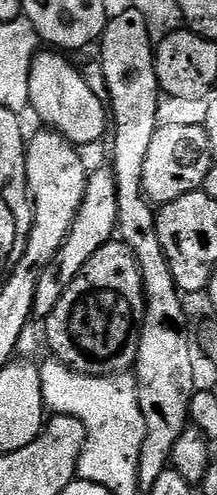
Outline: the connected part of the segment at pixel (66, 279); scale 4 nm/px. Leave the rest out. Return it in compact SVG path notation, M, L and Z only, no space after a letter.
M102 169L86 178L85 192L77 210L75 221L71 225L59 253L55 253L51 265L47 265L47 269L43 269L43 273L39 275L39 285L35 285L34 320L44 321L48 319L50 313L55 309L55 305L59 305L63 293L67 293L71 281L75 281L75 277L79 277L83 265L87 265L87 261L91 261L91 257L95 257L95 253L99 249L103 249L103 245L107 245L114 238L116 229L115 177L112 170Z

